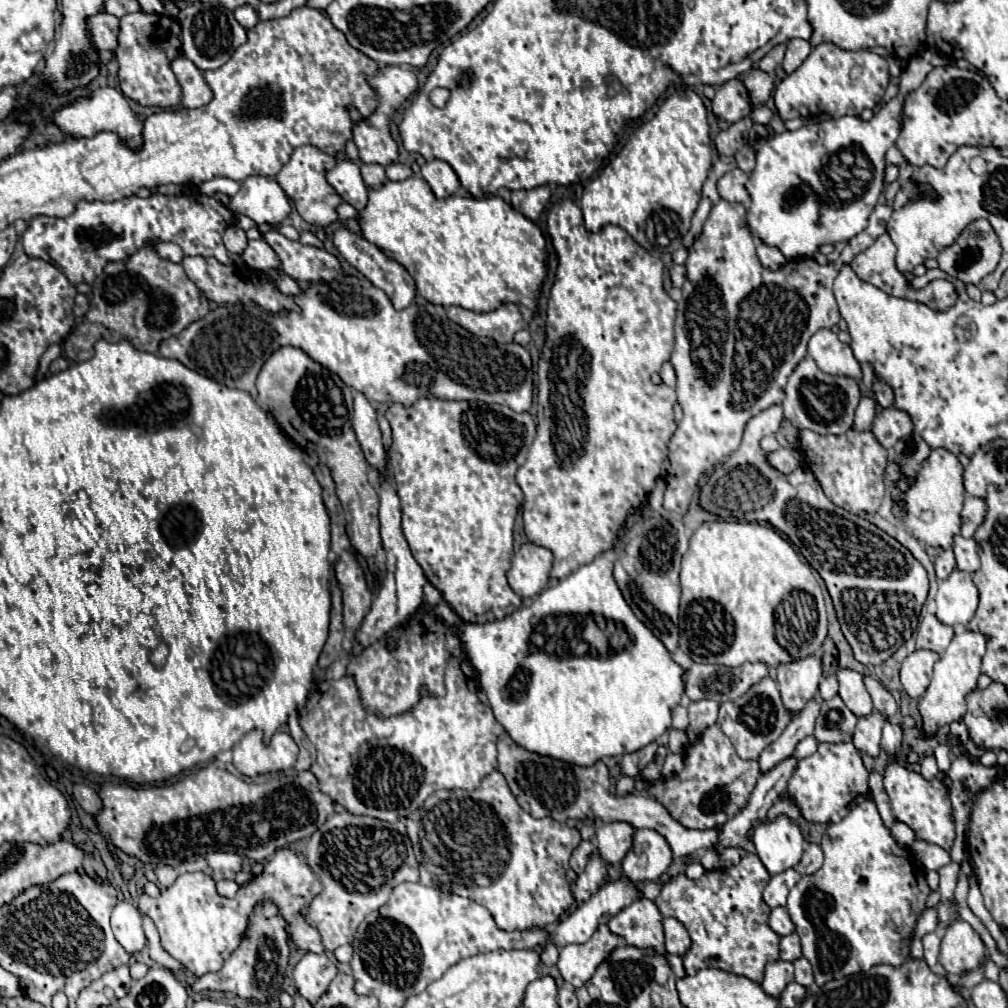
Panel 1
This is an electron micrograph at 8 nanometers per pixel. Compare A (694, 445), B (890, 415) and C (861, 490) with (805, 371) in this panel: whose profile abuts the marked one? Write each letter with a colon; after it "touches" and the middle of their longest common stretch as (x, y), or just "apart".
A: touches (789, 376)
B: apart
C: touches (825, 434)

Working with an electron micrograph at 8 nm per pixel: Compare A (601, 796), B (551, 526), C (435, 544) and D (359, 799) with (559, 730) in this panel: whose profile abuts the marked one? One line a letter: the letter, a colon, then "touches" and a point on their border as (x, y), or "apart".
A: touches (546, 755)
B: touches (587, 562)
C: touches (495, 620)
D: touches (472, 668)

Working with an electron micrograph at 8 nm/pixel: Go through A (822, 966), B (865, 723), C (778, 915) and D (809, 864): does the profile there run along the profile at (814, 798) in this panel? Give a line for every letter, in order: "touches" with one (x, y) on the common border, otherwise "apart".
A: touches (848, 812)
B: touches (855, 746)
C: apart
D: apart

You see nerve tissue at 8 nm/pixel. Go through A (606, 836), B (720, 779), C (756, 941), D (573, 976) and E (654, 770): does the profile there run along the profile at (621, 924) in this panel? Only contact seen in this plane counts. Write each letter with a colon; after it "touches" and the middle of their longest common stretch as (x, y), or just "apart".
A: apart
B: apart
C: touches (658, 909)
D: touches (614, 933)
E: apart

